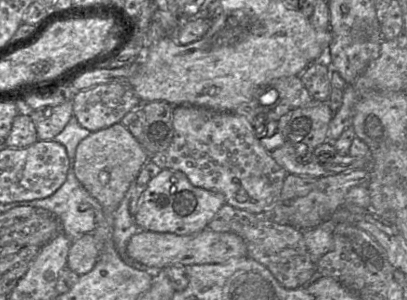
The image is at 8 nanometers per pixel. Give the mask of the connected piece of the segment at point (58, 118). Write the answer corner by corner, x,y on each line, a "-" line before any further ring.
72,101
34,110
30,117
35,126
38,140
52,140
64,129
72,115

